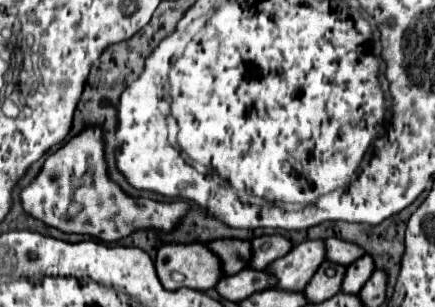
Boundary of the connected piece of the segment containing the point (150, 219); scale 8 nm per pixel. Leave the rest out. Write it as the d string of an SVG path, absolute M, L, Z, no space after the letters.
M85 126L67 144L45 158L37 178L19 194L25 214L67 234L89 234L105 242L121 240L137 230L161 230L165 234L187 216L187 202L157 202L125 194L111 178L105 160L101 126Z

